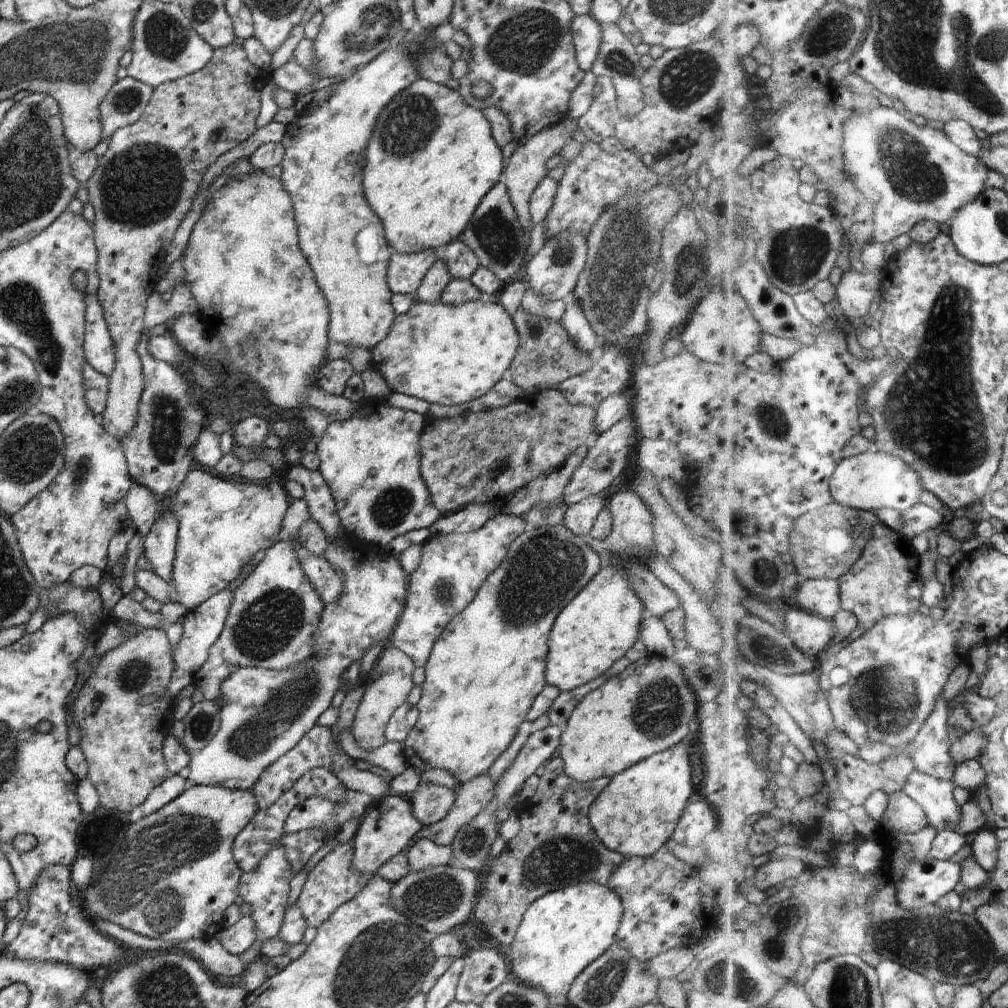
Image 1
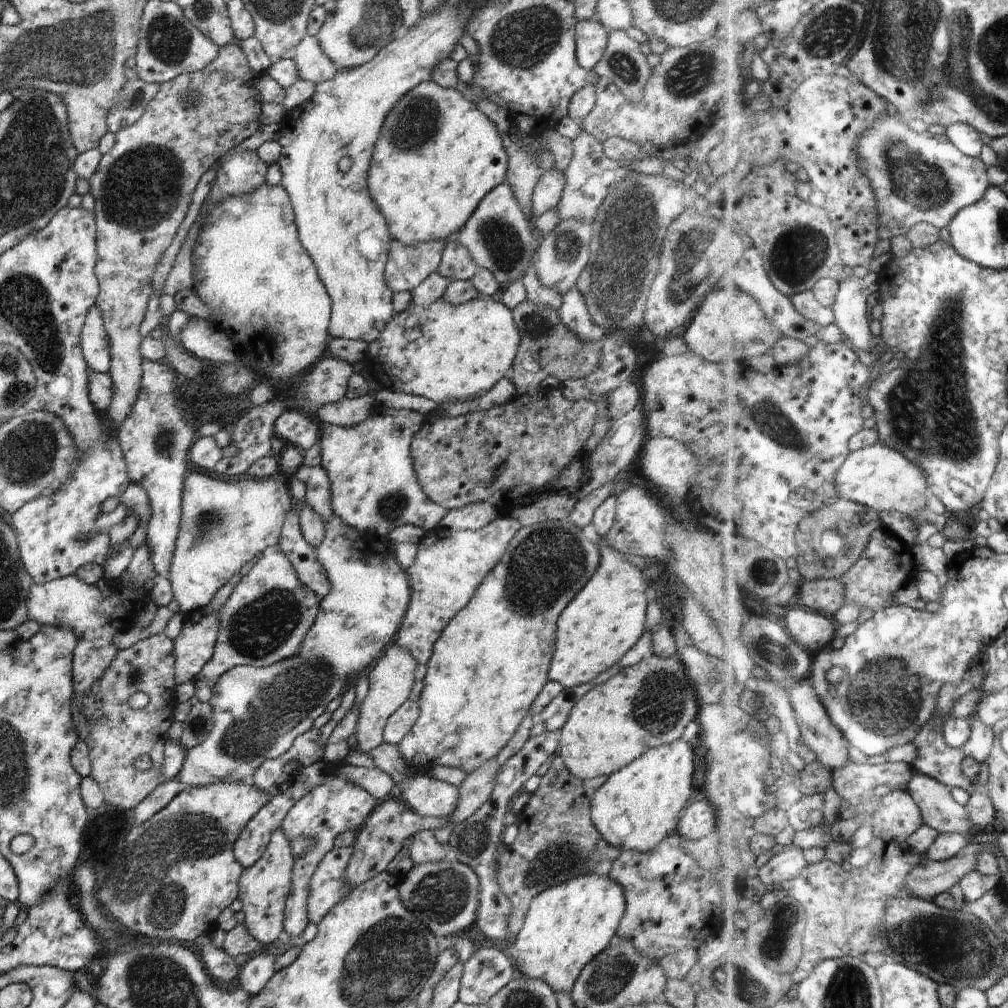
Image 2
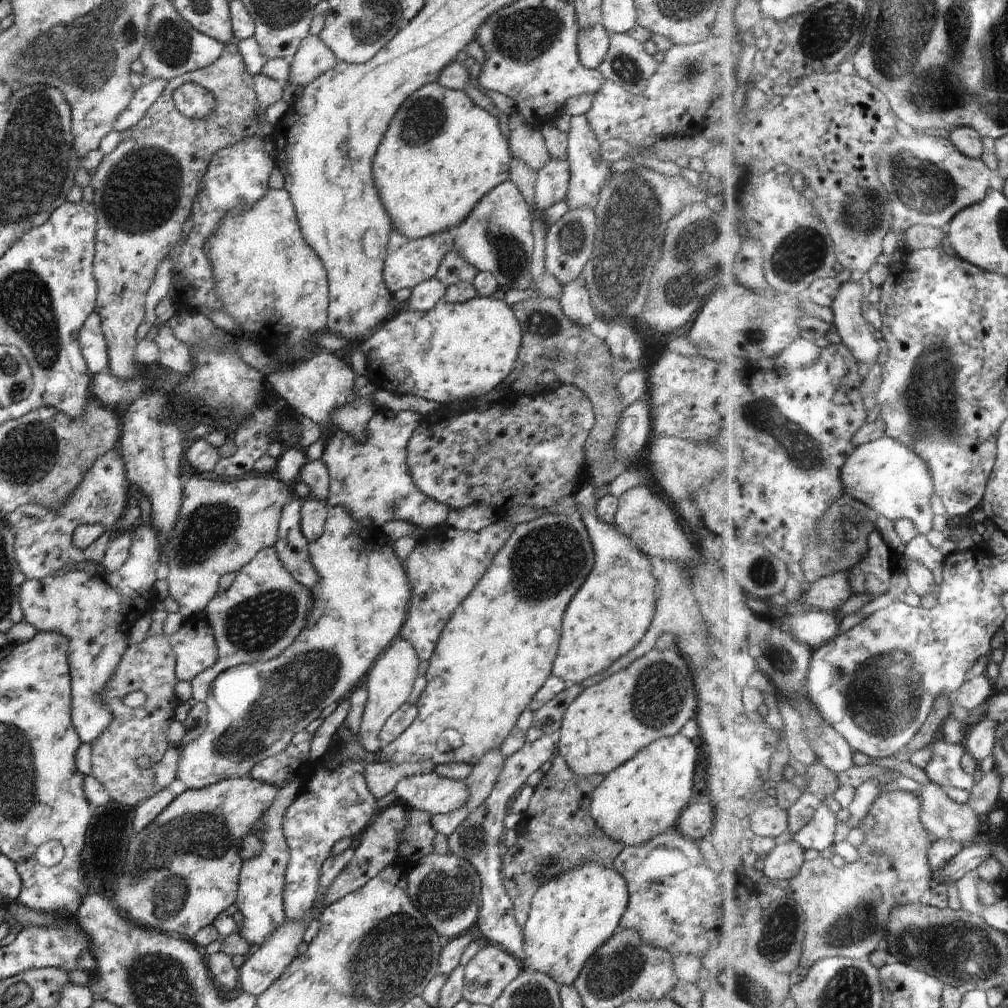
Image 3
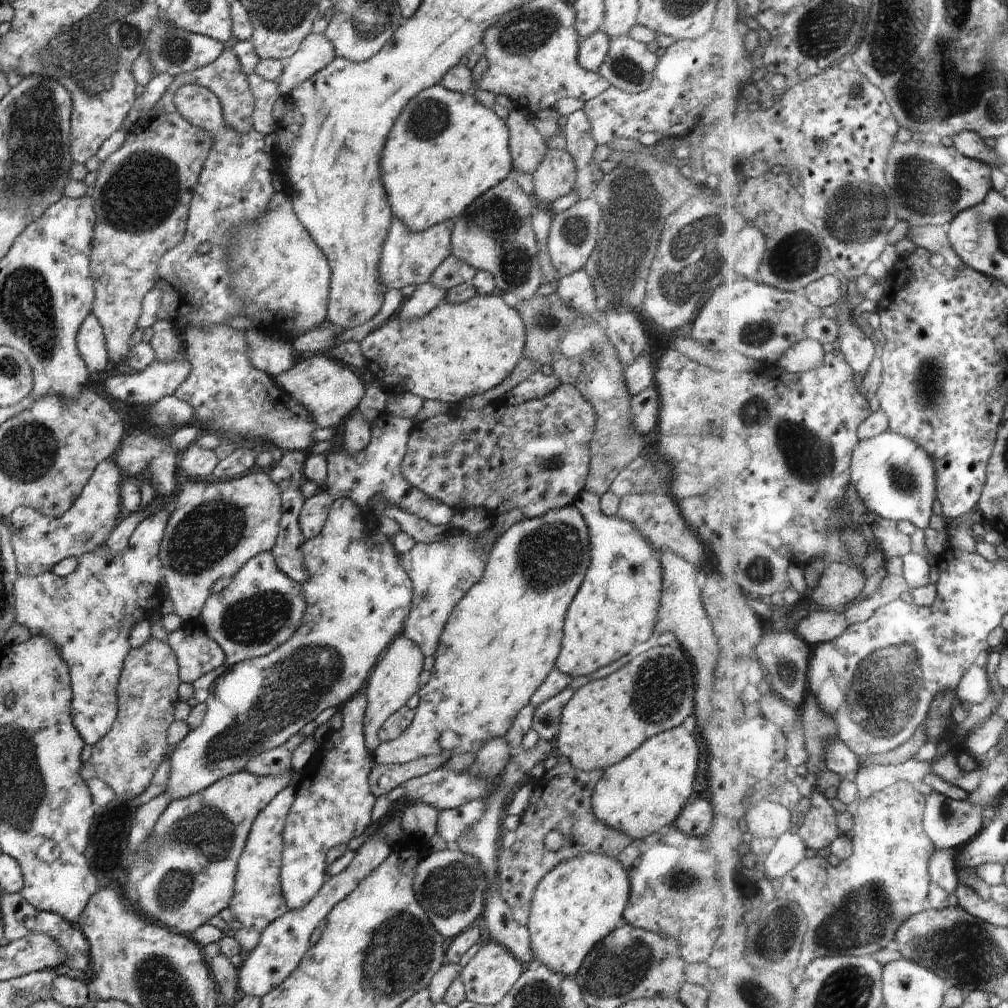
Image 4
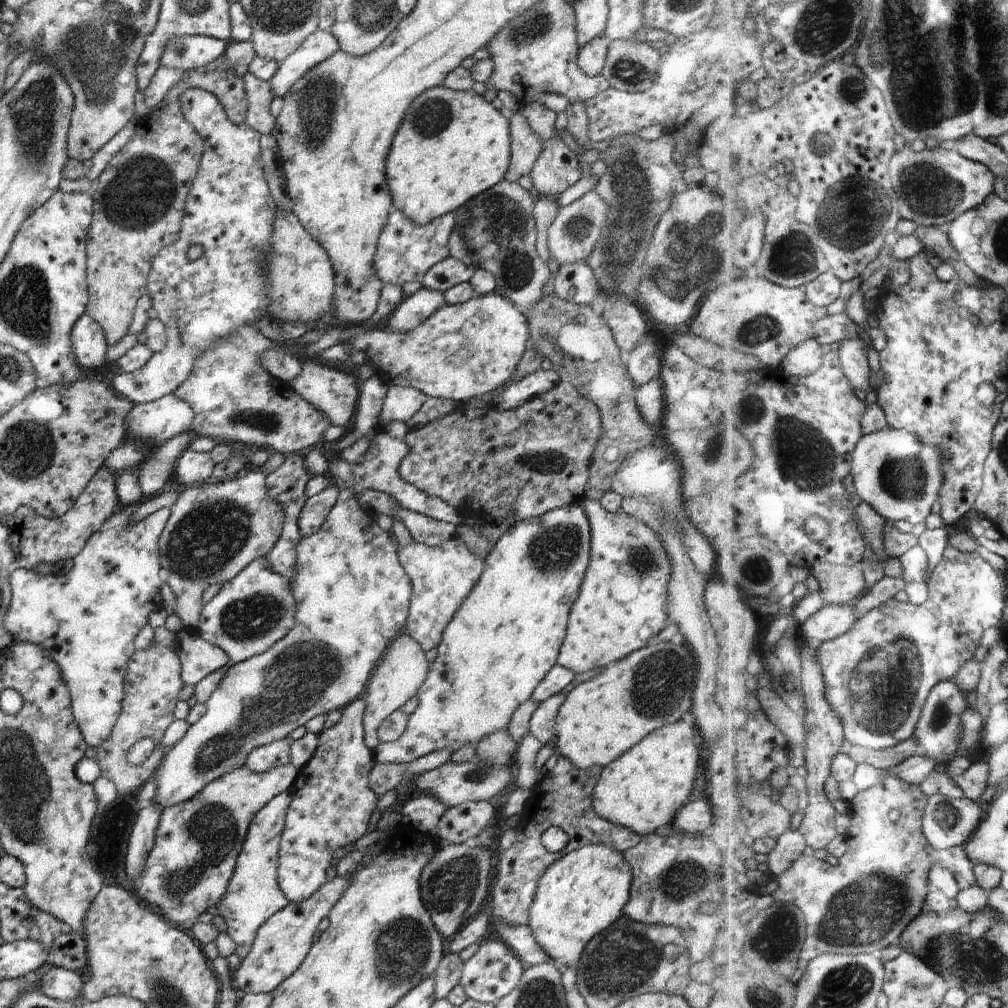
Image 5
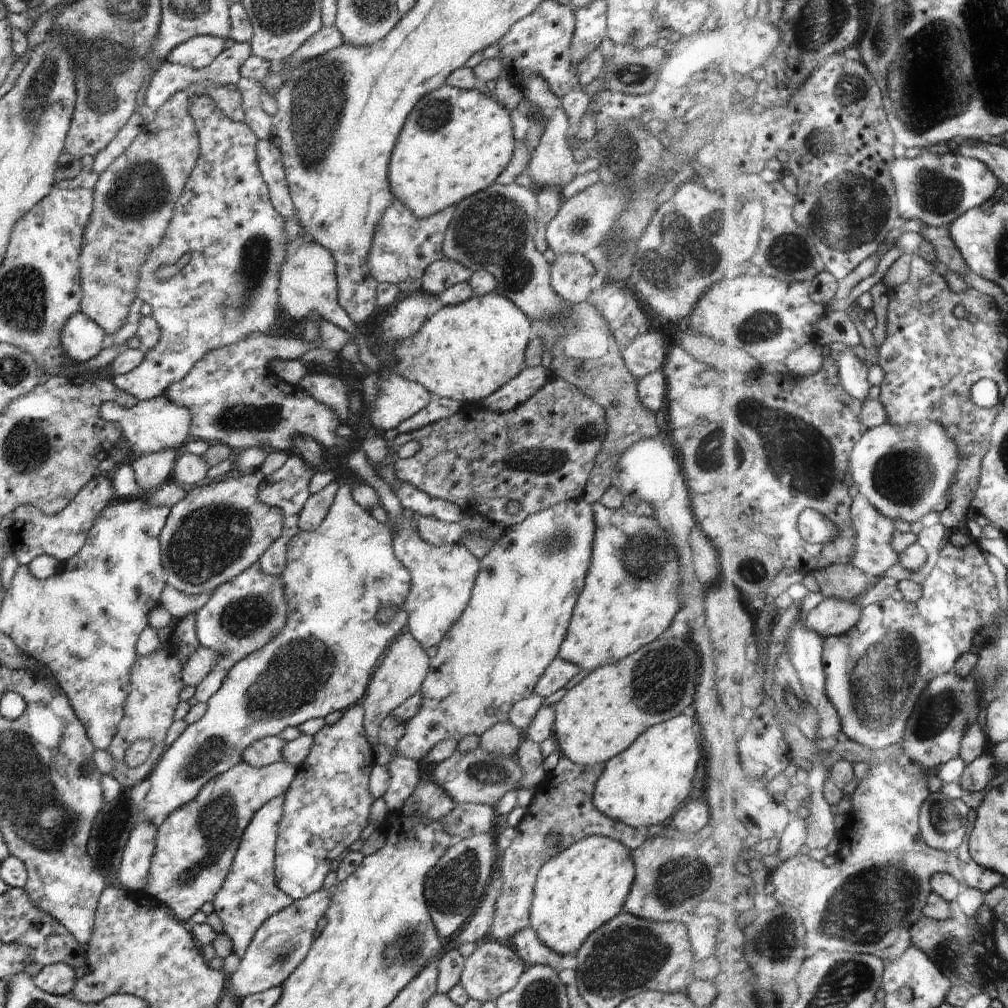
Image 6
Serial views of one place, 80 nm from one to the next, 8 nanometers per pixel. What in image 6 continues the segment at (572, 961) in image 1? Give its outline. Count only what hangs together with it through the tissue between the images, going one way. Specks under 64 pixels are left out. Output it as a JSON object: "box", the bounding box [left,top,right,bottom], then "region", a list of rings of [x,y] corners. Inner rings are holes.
{"box":[530,835,635,955],"region":[[[594,835],[575,842],[545,862],[538,871],[530,905],[530,924],[540,942],[559,955],[575,955],[589,934],[622,911],[635,877],[635,866],[629,854],[630,850],[620,842]]]}

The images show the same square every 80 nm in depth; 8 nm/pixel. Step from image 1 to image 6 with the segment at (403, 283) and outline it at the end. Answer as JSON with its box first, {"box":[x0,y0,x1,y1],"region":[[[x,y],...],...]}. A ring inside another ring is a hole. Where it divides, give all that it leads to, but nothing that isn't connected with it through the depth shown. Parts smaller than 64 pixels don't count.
{"box":[367,198,454,286],"region":[[[394,198],[393,203],[384,211],[381,221],[377,224],[372,246],[367,258],[370,274],[378,283],[392,283],[398,286],[405,280],[422,278],[426,268],[433,262],[443,259],[442,243],[445,232],[454,218],[454,206],[419,219],[402,202]]]}

